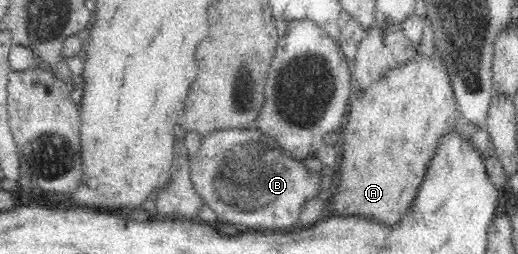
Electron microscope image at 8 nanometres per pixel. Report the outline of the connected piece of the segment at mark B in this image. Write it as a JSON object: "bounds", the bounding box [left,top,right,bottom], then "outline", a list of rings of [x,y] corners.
{"bounds":[190,128,323,231],"outline":[[[257,128],[219,129],[202,137],[200,149],[190,157],[190,178],[194,190],[202,197],[204,204],[211,207],[217,221],[240,224],[253,231],[279,231],[299,226],[302,207],[318,196],[323,172],[311,172],[302,160],[287,152],[272,136]]]}

